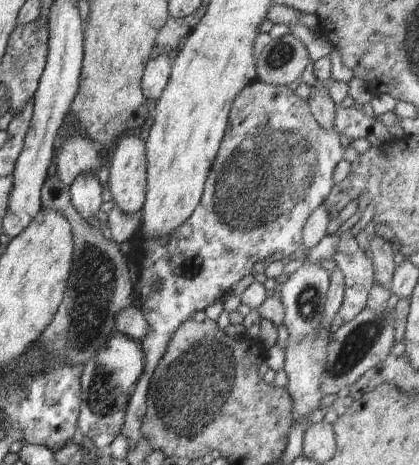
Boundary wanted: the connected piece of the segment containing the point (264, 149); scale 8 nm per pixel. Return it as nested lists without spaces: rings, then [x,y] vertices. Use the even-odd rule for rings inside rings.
[[[252,81],[232,101],[224,138],[208,173],[202,199],[190,219],[180,225],[172,237],[146,241],[137,233],[132,236],[129,259],[133,259],[138,267],[135,285],[140,297],[140,307],[136,309],[148,321],[148,333],[140,342],[144,355],[143,373],[130,397],[120,429],[128,439],[129,449],[134,449],[142,439],[148,385],[174,331],[184,321],[193,318],[194,313],[205,311],[227,295],[240,279],[252,273],[256,263],[263,262],[267,267],[276,261],[288,262],[292,253],[300,254],[304,225],[310,213],[323,204],[334,188],[333,171],[343,160],[344,151],[338,133],[322,129],[311,115],[307,101],[296,96],[289,86]]]

